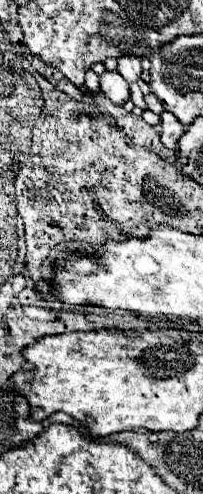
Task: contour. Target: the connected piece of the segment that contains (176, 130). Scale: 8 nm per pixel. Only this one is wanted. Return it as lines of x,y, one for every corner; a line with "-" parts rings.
163,111
161,113
161,143
167,149
177,149
177,143
183,133
185,133
185,127
177,121
177,117
173,117
173,113

